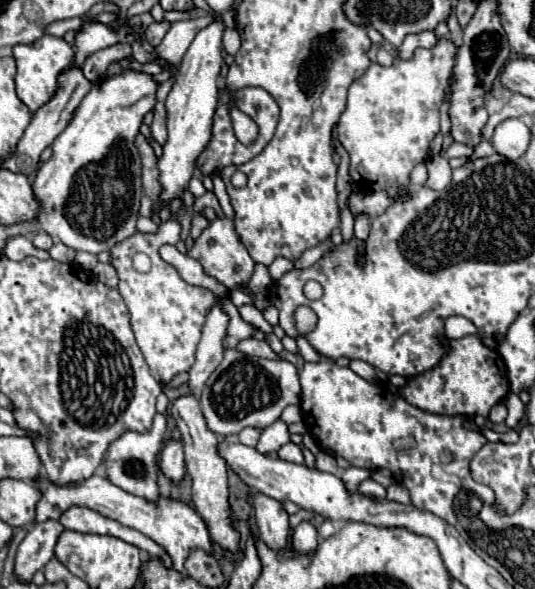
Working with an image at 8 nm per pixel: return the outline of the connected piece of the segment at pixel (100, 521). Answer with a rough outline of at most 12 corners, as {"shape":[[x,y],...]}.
{"shape":[[69,507],[59,523],[79,533],[113,535],[131,543],[149,555],[161,557],[165,567],[171,559],[163,547],[133,533],[101,513]]}

